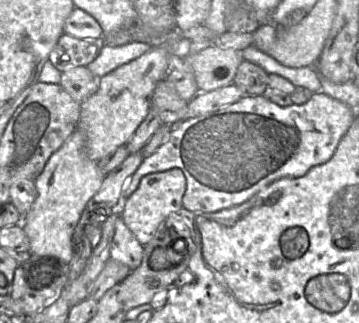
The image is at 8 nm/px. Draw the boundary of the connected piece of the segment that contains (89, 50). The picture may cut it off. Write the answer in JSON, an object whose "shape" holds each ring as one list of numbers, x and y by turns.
{"shape":[[62,34,49,54,48,61,63,73,94,61,104,46,103,38,78,39]]}

